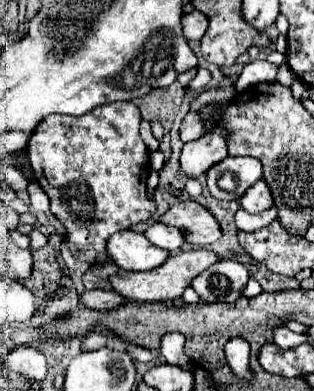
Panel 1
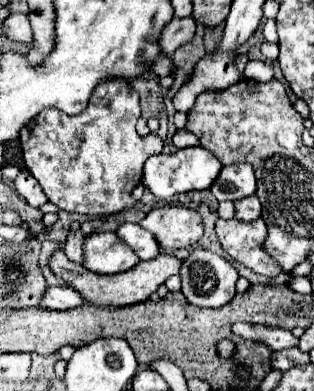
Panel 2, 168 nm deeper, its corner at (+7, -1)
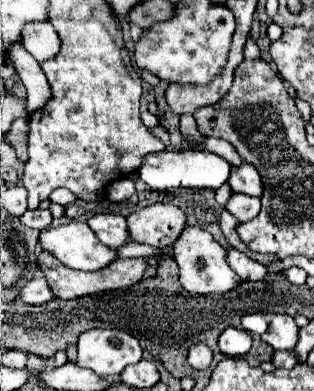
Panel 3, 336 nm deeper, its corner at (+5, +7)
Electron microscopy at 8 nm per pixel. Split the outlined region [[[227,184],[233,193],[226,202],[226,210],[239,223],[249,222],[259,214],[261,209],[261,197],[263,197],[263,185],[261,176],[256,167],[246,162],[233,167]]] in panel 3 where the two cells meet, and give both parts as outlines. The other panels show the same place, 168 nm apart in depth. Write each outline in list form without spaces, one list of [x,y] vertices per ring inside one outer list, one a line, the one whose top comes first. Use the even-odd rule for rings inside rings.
[[[243,162],[233,167],[227,184],[230,185],[232,193],[263,197],[261,176],[256,171],[256,167],[252,166],[252,164]]]
[[[233,193],[232,197],[226,202],[225,207],[239,223],[249,222],[260,212],[261,197]]]

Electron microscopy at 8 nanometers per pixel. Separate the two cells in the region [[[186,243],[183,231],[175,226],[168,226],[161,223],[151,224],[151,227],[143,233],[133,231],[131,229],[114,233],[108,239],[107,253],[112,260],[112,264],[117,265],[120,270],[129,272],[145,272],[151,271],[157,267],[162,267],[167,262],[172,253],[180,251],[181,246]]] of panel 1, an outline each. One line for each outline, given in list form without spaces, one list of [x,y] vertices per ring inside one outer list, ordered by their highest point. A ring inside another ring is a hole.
[[[160,220],[151,224],[144,234],[148,242],[172,253],[180,251],[181,246],[186,243],[183,231],[175,226],[161,223]]]
[[[131,229],[111,235],[107,243],[107,253],[112,264],[129,272],[145,272],[162,267],[172,254],[148,242],[145,234]]]

